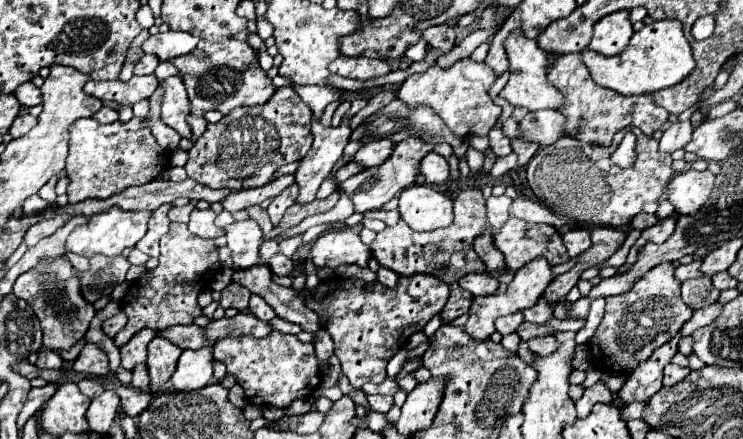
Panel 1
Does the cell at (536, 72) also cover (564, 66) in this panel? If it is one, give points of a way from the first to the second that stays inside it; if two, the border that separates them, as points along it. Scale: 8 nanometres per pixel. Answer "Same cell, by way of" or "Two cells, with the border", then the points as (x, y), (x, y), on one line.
Two cells, with the border (549, 65), (547, 69), (548, 80), (552, 83), (552, 86), (561, 90), (567, 98), (567, 103), (559, 110)

